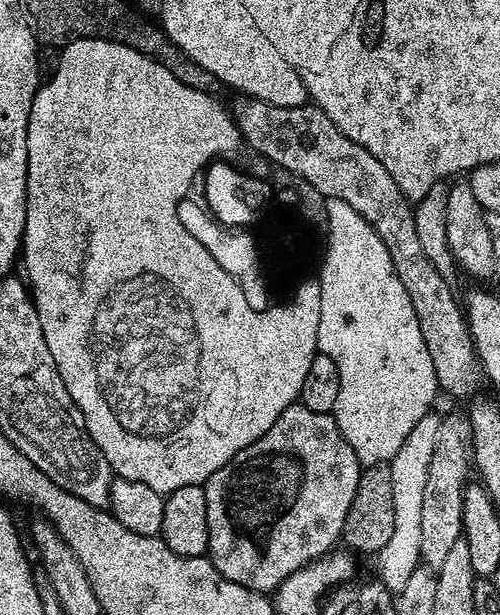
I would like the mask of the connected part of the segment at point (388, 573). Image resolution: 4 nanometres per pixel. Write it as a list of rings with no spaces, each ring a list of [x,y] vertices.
[[[428,412],[418,423],[414,431],[406,435],[406,443],[398,447],[391,459],[394,475],[394,532],[386,547],[375,558],[378,580],[384,584],[389,593],[395,595],[406,587],[410,575],[421,568],[420,552],[422,551],[422,494],[426,491],[426,475],[430,472],[430,459],[434,456],[434,443],[438,443],[440,417],[435,412]]]

